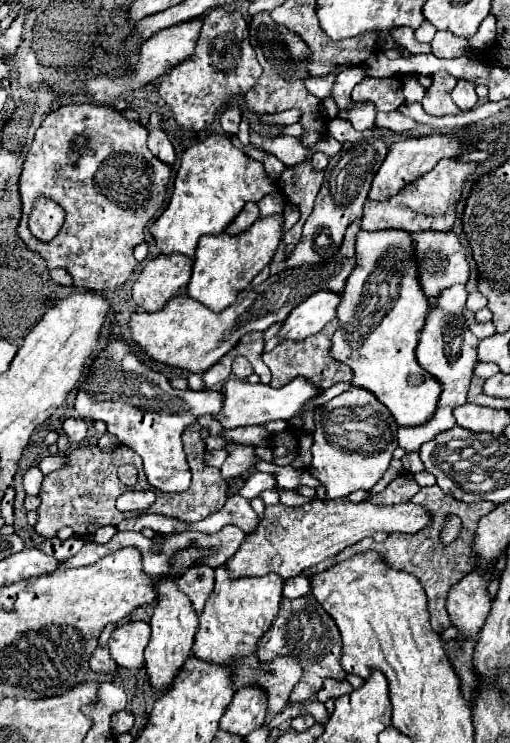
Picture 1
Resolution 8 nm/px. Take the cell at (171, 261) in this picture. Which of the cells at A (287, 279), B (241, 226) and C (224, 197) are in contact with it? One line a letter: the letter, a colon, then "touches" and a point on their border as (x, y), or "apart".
A: touches (163, 306)
B: apart
C: touches (177, 253)

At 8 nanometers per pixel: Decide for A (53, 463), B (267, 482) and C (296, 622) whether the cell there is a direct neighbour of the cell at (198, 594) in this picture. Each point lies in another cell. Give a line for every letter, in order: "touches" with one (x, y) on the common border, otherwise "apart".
A: apart
B: apart
C: apart

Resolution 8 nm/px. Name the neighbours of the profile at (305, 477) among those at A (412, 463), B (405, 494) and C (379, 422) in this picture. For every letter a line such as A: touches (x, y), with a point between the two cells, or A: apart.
A: apart
B: apart
C: touches (315, 476)

